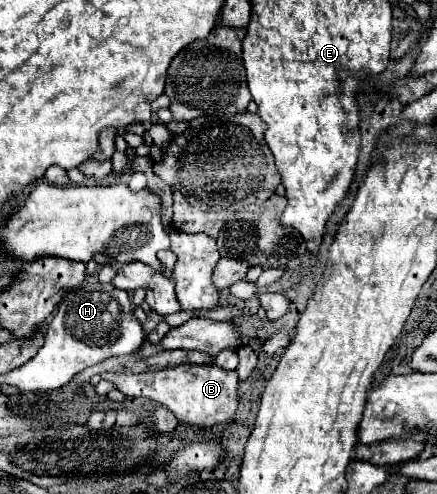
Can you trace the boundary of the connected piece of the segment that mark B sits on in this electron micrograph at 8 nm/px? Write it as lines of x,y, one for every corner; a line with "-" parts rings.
174,365
148,373
104,373
104,375
102,379
114,383
114,387
122,391
126,397
142,397
166,405
184,425
214,427
218,423
228,421
238,407
236,371
226,371
216,365

